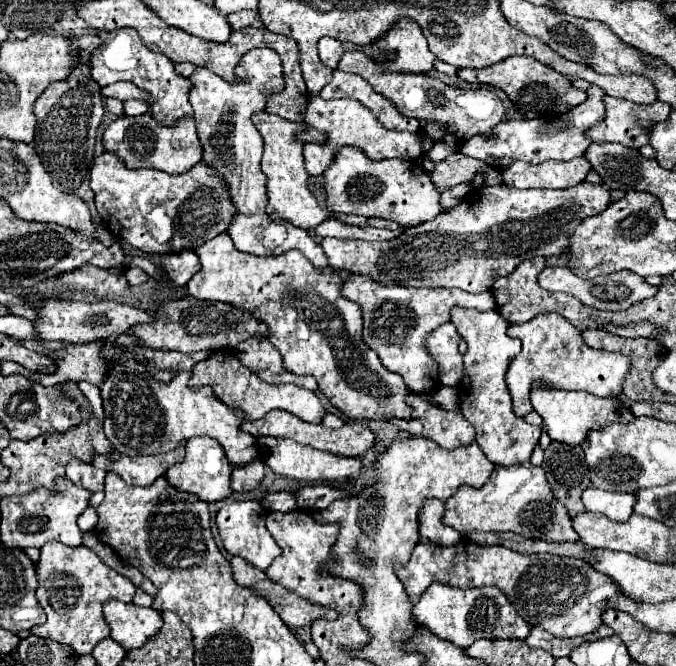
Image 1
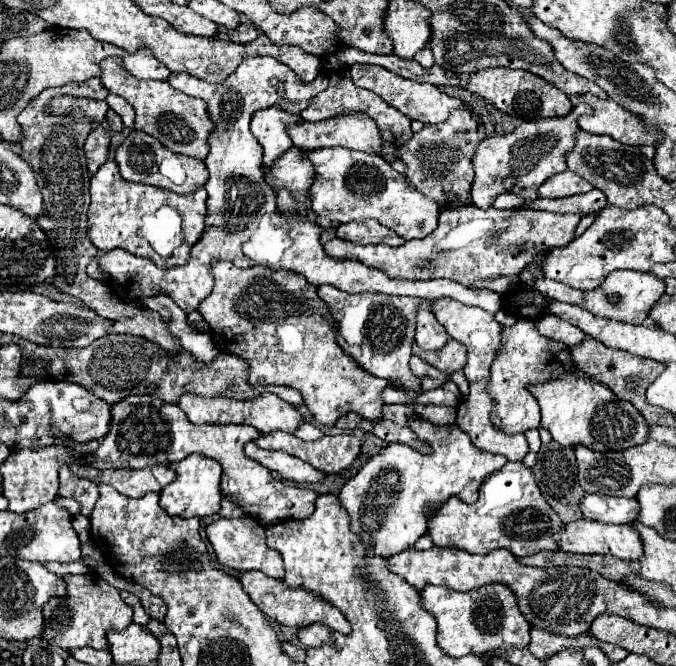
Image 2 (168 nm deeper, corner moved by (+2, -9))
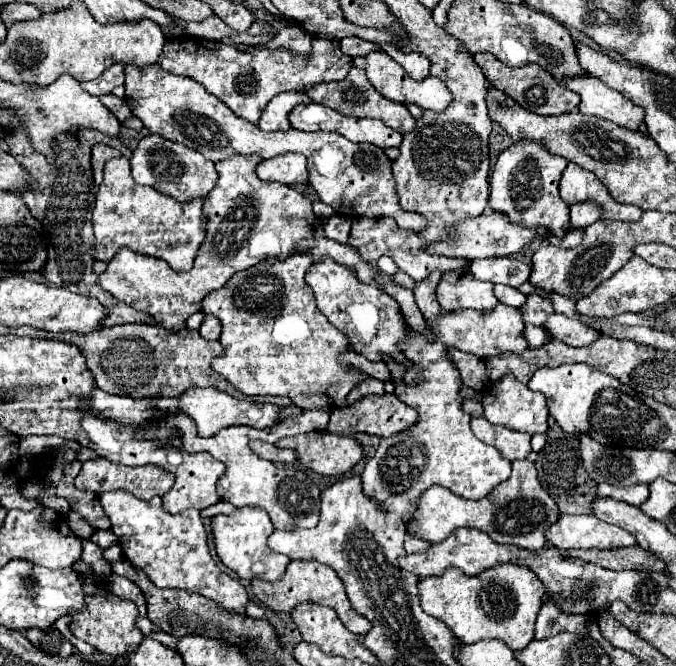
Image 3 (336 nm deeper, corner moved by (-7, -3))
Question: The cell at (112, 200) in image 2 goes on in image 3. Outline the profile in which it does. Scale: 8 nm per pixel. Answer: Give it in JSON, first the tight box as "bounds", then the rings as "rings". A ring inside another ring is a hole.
{"bounds":[91,157,207,271],"rings":[[[127,157],[107,161],[105,179],[97,191],[97,201],[91,217],[95,231],[95,259],[109,261],[119,247],[129,247],[135,253],[167,261],[175,271],[189,271],[207,235],[203,203],[205,197],[181,203],[171,195],[163,195],[151,187],[135,183]]]}

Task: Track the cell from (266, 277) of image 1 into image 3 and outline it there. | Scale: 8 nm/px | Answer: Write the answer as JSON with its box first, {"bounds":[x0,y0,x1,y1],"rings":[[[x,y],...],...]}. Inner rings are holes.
{"bounds":[203,255,367,411],"rings":[[[291,255],[287,257],[285,261],[277,261],[277,259],[265,259],[249,269],[243,269],[243,271],[237,271],[223,289],[217,289],[217,291],[211,291],[205,299],[203,299],[203,313],[207,315],[215,315],[219,321],[221,321],[221,337],[219,337],[219,343],[223,345],[223,355],[219,359],[213,361],[213,369],[225,377],[229,383],[233,383],[241,393],[245,395],[287,395],[297,407],[301,409],[307,409],[307,411],[331,411],[331,409],[343,409],[347,407],[347,395],[351,393],[351,389],[355,389],[363,379],[367,379],[367,375],[363,371],[359,371],[357,367],[353,365],[341,365],[339,363],[339,357],[345,353],[345,349],[349,349],[349,341],[347,337],[335,327],[331,325],[331,321],[317,309],[315,305],[315,299],[313,299],[313,293],[311,293],[311,287],[305,283],[305,273],[309,271],[311,267],[311,257],[307,255]]]}

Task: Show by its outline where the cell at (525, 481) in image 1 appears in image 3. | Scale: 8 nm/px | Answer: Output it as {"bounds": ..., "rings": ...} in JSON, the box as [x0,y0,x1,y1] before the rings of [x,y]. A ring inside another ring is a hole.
{"bounds":[409,459,561,553],"rings":[[[521,459],[513,461],[511,477],[501,485],[497,485],[483,501],[467,501],[443,487],[427,489],[427,493],[423,493],[423,499],[419,501],[419,509],[415,515],[415,529],[409,529],[409,533],[427,539],[431,543],[439,543],[447,539],[451,531],[459,527],[469,527],[487,533],[497,543],[517,545],[533,553],[541,553],[543,549],[549,547],[545,533],[559,517],[561,517],[559,507],[541,487],[535,465],[529,459]]]}

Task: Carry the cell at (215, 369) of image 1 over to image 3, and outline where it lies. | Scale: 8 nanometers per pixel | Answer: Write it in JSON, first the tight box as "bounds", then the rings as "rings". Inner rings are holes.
{"bounds":[179,387,281,437],"rings":[[[207,387],[207,389],[187,389],[179,397],[179,411],[183,411],[183,413],[193,417],[201,437],[211,437],[219,429],[231,427],[231,425],[249,425],[249,427],[265,429],[265,427],[273,427],[273,425],[277,425],[281,421],[279,419],[279,415],[281,415],[281,407],[279,405],[239,401],[239,399],[235,399],[235,397],[231,397],[231,395],[223,393],[223,391],[217,391],[213,387]]]}

